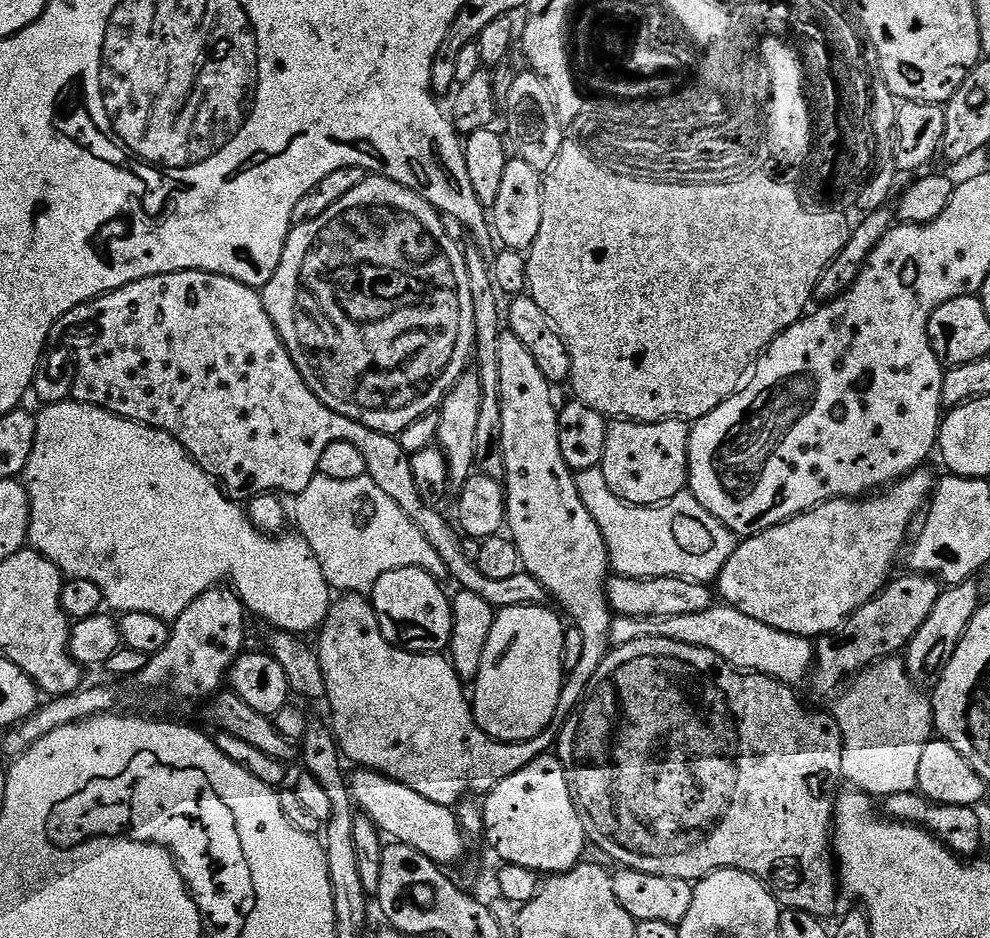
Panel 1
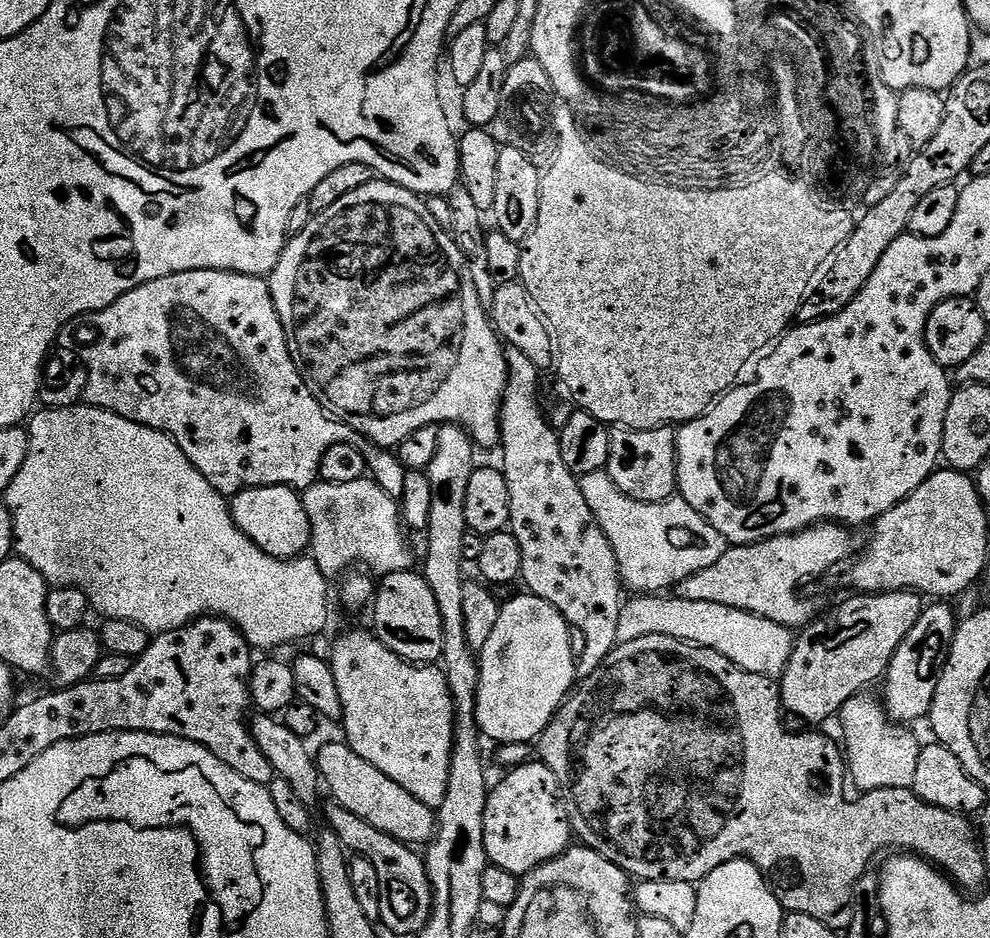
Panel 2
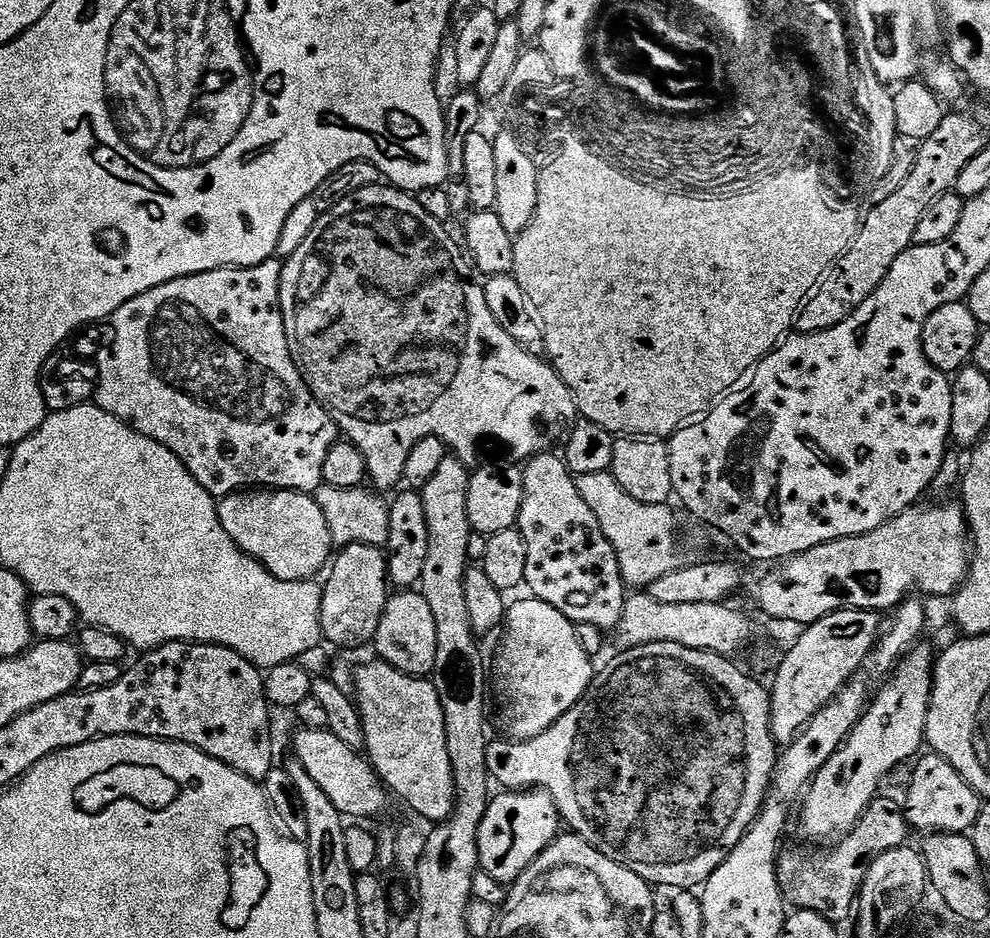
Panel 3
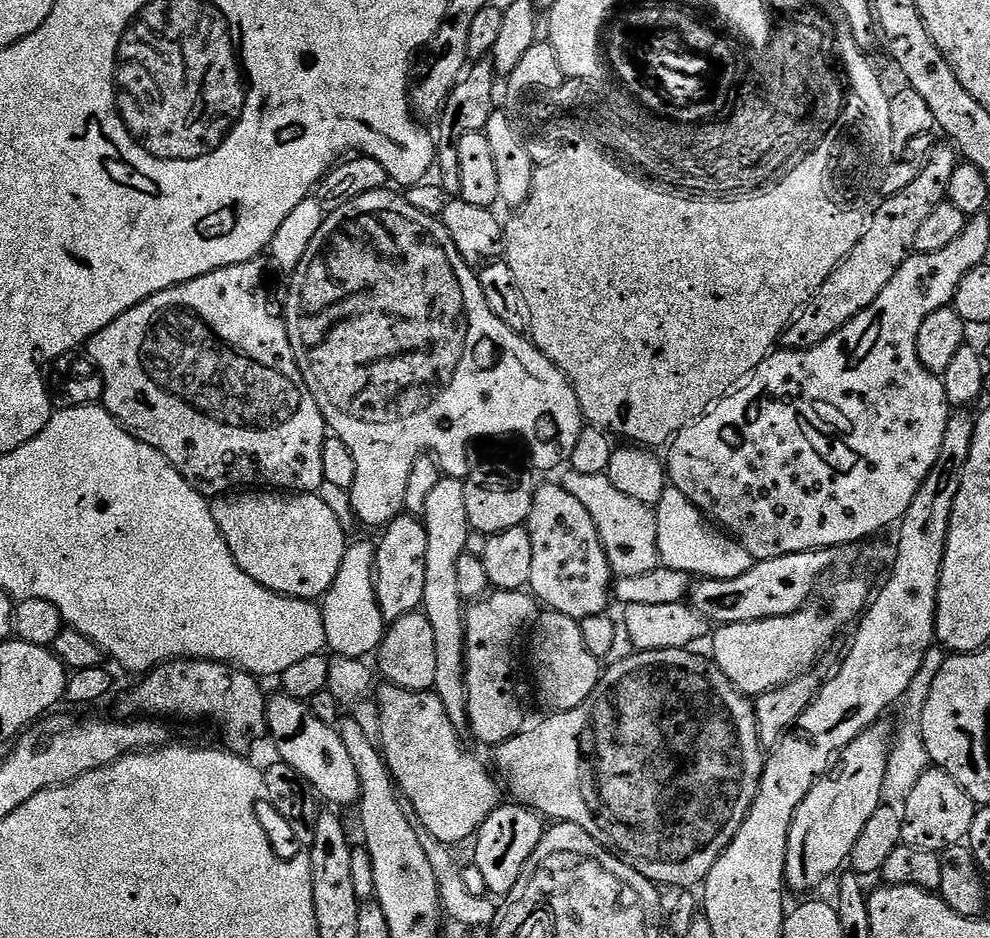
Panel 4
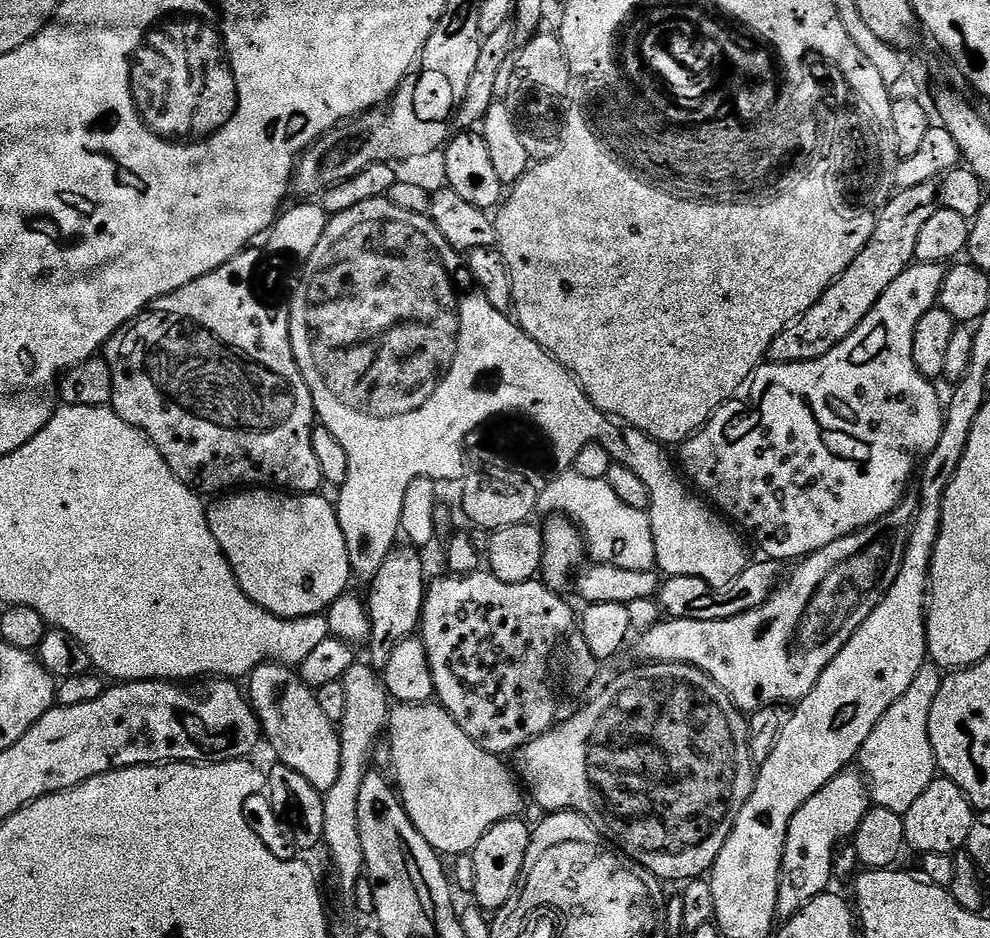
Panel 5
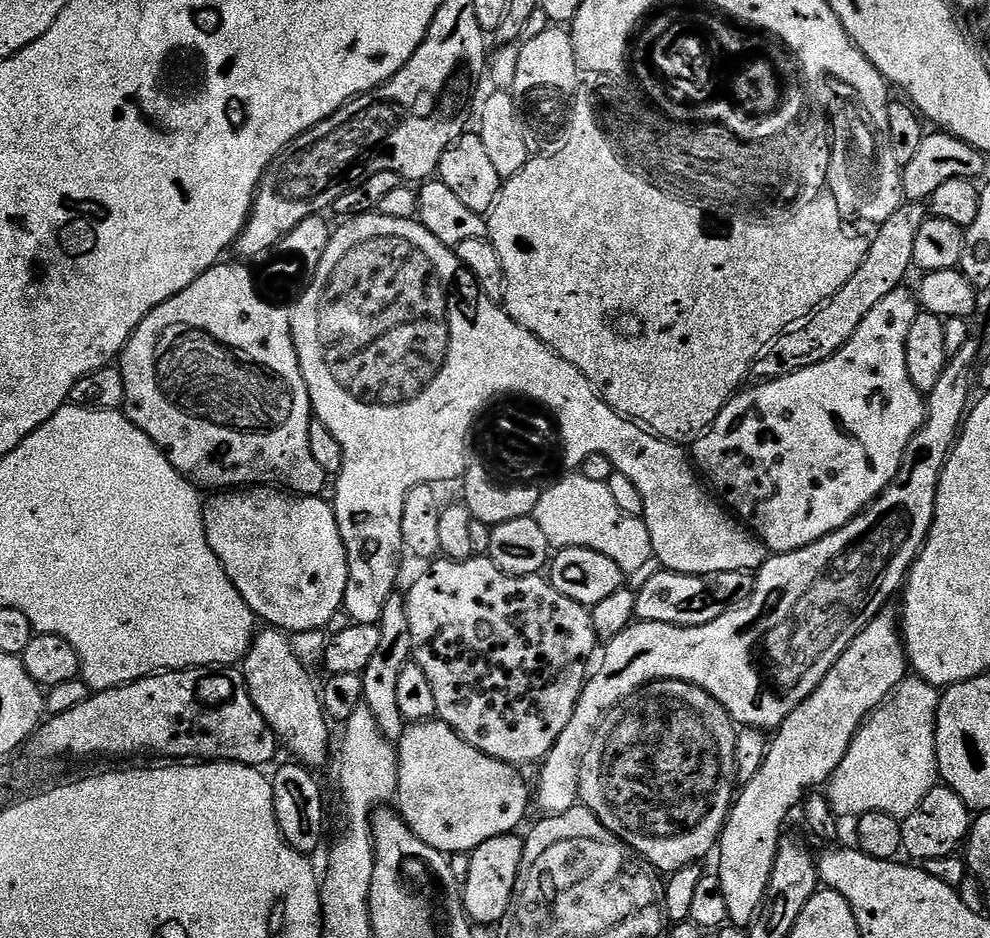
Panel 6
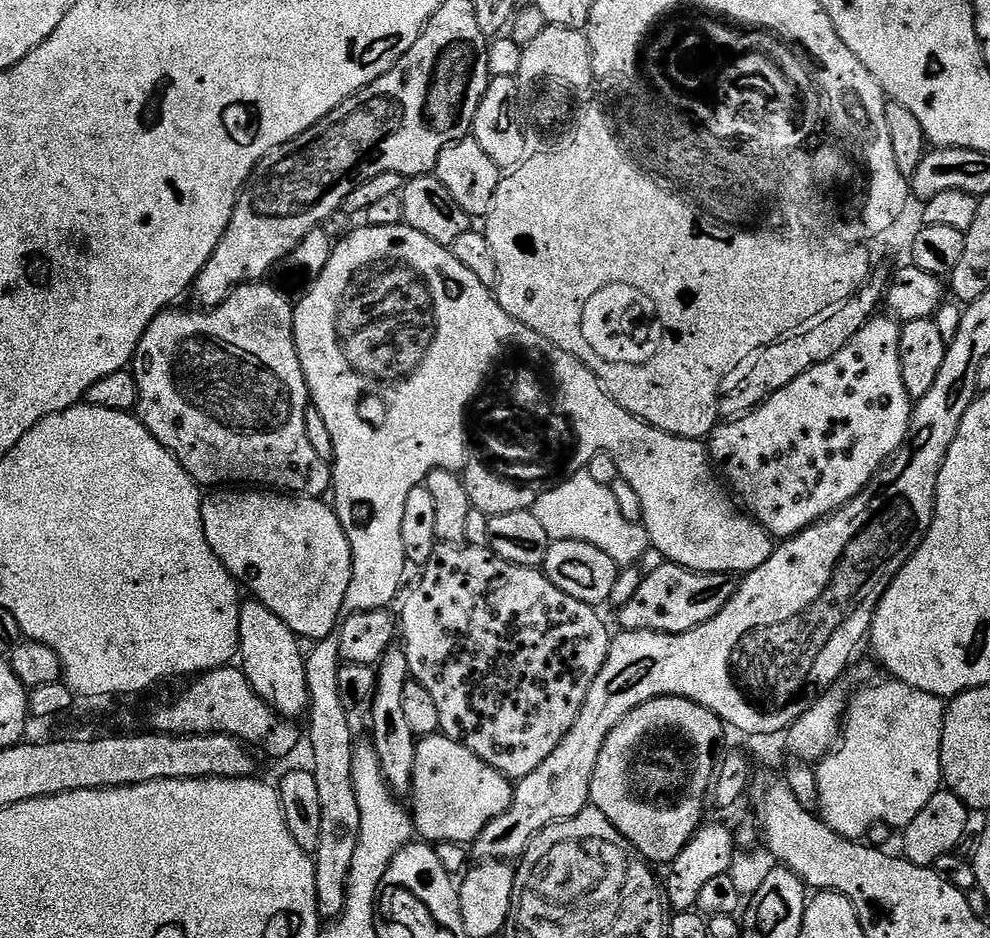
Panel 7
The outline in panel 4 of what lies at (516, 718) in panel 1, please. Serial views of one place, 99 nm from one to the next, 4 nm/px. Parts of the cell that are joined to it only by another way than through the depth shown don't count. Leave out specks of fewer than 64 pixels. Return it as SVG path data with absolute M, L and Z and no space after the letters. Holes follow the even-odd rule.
M544 610L539 613L534 631L532 664L536 667L536 684L540 687L541 698L549 704L549 709L557 712L577 708L586 702L586 698L590 698L602 671L601 661L596 660L590 650L586 650L580 621L570 618L564 612Z

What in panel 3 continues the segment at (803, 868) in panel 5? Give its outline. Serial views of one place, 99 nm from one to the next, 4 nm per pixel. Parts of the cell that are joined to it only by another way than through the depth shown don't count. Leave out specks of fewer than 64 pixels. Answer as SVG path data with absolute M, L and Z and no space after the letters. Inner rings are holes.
M917 642L881 683L885 684L877 692L875 689L852 733L824 763L822 770L817 772L803 797L800 828L808 839L805 841L816 846L828 846L839 841L860 821L872 801L877 799L879 792L876 791L884 776L903 760L911 761L925 747L933 671L934 649L931 643Z

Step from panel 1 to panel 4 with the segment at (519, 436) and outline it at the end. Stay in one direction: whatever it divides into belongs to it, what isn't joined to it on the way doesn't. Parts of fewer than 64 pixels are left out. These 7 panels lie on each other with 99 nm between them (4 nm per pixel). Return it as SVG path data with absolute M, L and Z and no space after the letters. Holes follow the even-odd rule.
M541 483L534 494L526 527L530 546L534 546L528 583L531 595L551 611L564 612L575 620L605 615L614 592L614 573L586 506L566 491L563 483Z

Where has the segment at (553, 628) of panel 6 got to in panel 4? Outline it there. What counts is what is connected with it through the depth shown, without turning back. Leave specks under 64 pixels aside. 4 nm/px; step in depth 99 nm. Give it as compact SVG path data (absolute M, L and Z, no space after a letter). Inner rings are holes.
M492 590L475 601L464 617L466 626L466 694L468 695L468 728L484 744L495 746L525 731L524 708L516 693L512 677L512 643L524 632L524 627L535 625L538 601L527 591L502 592Z

